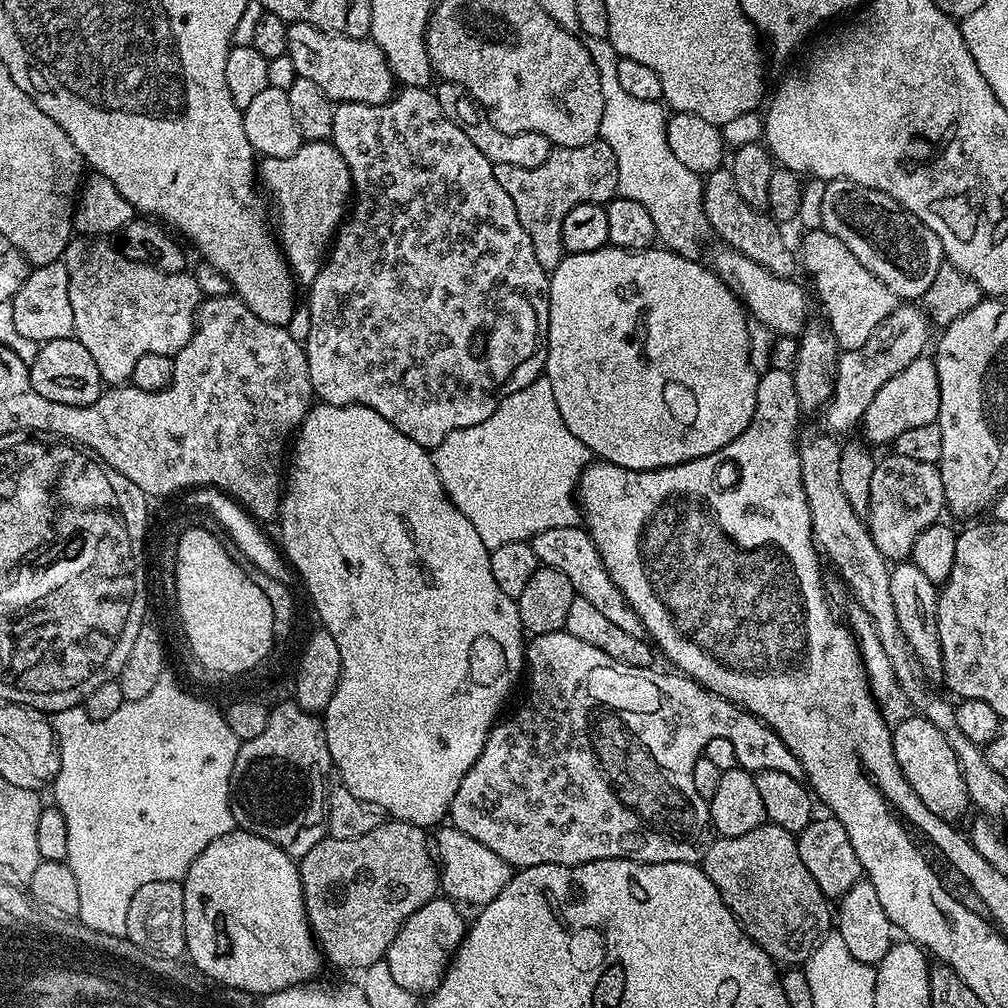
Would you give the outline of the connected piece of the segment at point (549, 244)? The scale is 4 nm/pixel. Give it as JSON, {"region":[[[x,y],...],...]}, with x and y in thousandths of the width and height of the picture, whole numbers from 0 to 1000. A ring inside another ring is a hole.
{"region":[[[594,137],[568,147],[549,146],[538,165],[519,167],[490,163],[488,168],[498,188],[506,192],[510,208],[514,208],[514,220],[522,232],[526,232],[526,244],[530,244],[534,264],[545,272],[560,259],[562,253],[558,244],[558,220],[562,212],[574,202],[600,203],[612,193],[613,161],[609,157],[609,149],[605,149],[605,145]]]}

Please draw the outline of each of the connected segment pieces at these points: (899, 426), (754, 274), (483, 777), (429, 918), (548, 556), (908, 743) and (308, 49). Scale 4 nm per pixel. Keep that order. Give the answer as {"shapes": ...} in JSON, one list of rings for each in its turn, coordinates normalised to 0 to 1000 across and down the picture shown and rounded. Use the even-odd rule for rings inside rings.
{"shapes":[[[[918,351],[907,355],[899,367],[891,367],[871,391],[863,398],[863,403],[859,403],[859,411],[855,418],[857,425],[856,436],[862,441],[869,440],[884,441],[891,431],[896,431],[899,427],[907,427],[907,423],[919,423],[928,421],[933,416],[933,384],[931,383],[931,367],[928,356],[924,352]]],[[[713,244],[706,250],[704,265],[710,275],[719,282],[738,303],[741,313],[751,321],[758,321],[775,333],[793,334],[803,320],[802,294],[789,282],[789,277],[773,274],[760,264],[740,256],[740,252],[727,246]]],[[[551,627],[528,631],[523,636],[520,645],[520,658],[522,660],[522,679],[524,675],[524,688],[520,690],[520,699],[508,711],[497,713],[488,719],[482,738],[470,760],[458,772],[454,780],[454,788],[450,788],[446,803],[447,820],[458,823],[458,827],[466,827],[470,835],[478,835],[478,839],[486,839],[494,851],[508,858],[509,862],[538,859],[539,857],[557,857],[569,859],[590,853],[636,853],[639,857],[652,857],[653,855],[685,855],[694,857],[701,847],[702,841],[708,832],[706,813],[702,807],[702,795],[688,784],[688,756],[698,749],[700,736],[704,732],[720,732],[728,739],[731,759],[740,759],[743,766],[749,768],[763,762],[776,764],[776,768],[793,771],[795,769],[792,752],[788,752],[786,745],[772,732],[772,728],[764,720],[760,720],[751,710],[709,690],[702,684],[684,675],[678,669],[670,666],[651,667],[650,662],[634,663],[621,661],[621,657],[613,657],[605,653],[605,649],[597,649],[597,645],[584,641],[569,629],[564,627]]],[[[434,891],[423,895],[391,927],[391,935],[387,935],[383,955],[391,974],[399,978],[399,982],[414,986],[428,986],[433,981],[444,961],[448,947],[456,941],[456,936],[462,928],[462,912],[449,894]]],[[[554,522],[552,526],[538,526],[538,530],[530,530],[526,539],[537,561],[541,563],[558,565],[558,569],[565,573],[571,590],[581,593],[581,597],[588,599],[604,617],[610,617],[614,623],[621,625],[624,629],[640,630],[639,619],[633,613],[629,601],[625,601],[625,597],[609,577],[609,573],[605,573],[593,550],[591,540],[582,526],[575,522],[570,524]]],[[[912,708],[904,709],[899,711],[893,719],[888,719],[885,722],[887,752],[899,772],[899,776],[903,776],[907,788],[911,788],[911,792],[915,792],[915,796],[919,796],[919,804],[931,808],[931,812],[936,813],[951,814],[951,810],[956,805],[961,805],[962,799],[958,788],[958,776],[954,776],[954,764],[950,760],[950,752],[946,748],[946,744],[942,744],[942,736],[938,736],[937,726],[931,724],[931,720],[927,720],[927,716],[923,716],[919,711]]],[[[304,22],[286,25],[285,56],[292,62],[295,75],[308,77],[326,99],[339,103],[382,103],[391,94],[391,76],[384,58],[367,38],[356,40],[320,32]]]]}

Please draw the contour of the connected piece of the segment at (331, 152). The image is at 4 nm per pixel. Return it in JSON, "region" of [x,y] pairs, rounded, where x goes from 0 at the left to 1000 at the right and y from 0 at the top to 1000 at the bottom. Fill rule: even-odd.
{"region":[[[311,139],[300,144],[296,153],[288,153],[288,157],[261,156],[256,163],[256,179],[261,189],[270,193],[274,205],[272,226],[291,275],[299,283],[310,283],[317,265],[323,261],[350,193],[343,157],[327,141]]]}

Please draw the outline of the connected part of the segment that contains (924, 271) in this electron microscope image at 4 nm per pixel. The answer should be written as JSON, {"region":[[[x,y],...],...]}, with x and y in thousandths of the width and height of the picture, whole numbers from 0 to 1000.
{"region":[[[836,177],[820,180],[816,187],[813,218],[815,225],[827,232],[827,236],[832,236],[843,248],[843,252],[847,252],[847,256],[851,256],[851,260],[859,264],[859,268],[863,268],[863,272],[874,278],[890,296],[897,300],[912,299],[919,292],[919,288],[923,288],[923,280],[927,280],[931,264],[938,258],[931,232],[927,232],[927,228],[920,226],[894,202],[887,200],[887,196],[875,192],[870,187],[855,185],[851,181]]]}

